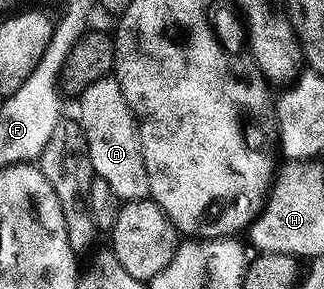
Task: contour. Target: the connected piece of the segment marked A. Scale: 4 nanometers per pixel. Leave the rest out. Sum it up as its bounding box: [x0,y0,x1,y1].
[77,77,150,201]

